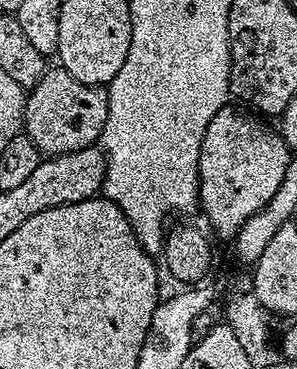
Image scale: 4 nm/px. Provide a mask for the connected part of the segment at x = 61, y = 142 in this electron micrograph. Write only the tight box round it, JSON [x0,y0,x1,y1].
[22,66,107,158]

